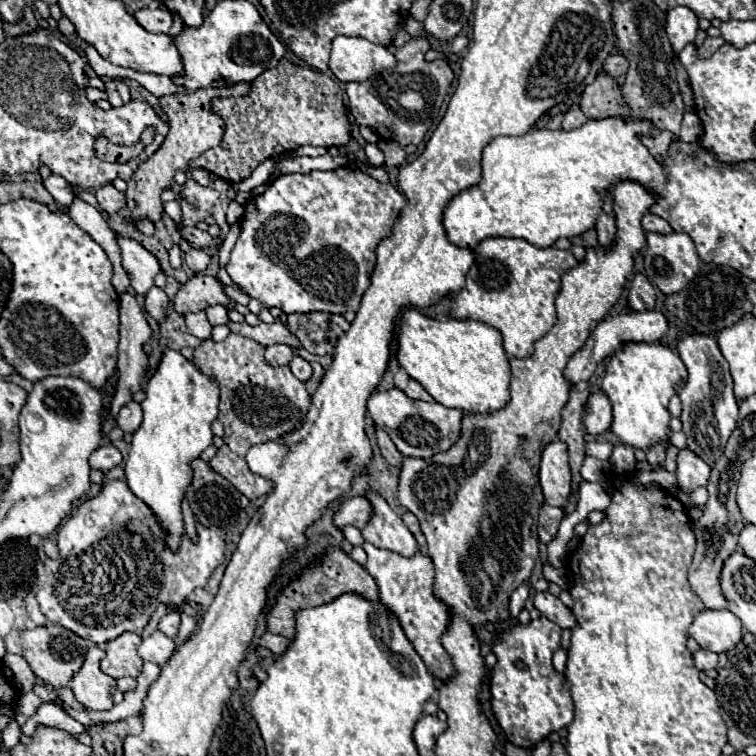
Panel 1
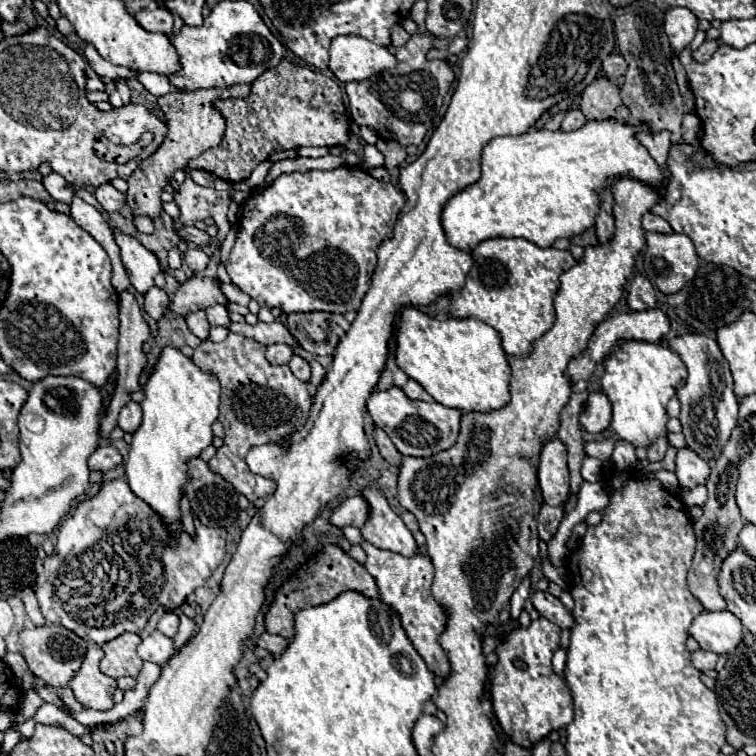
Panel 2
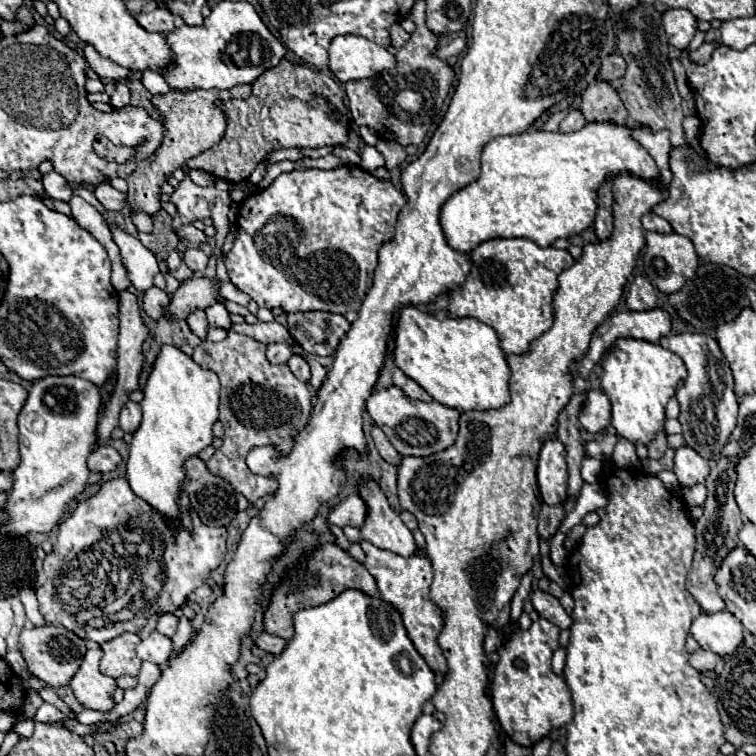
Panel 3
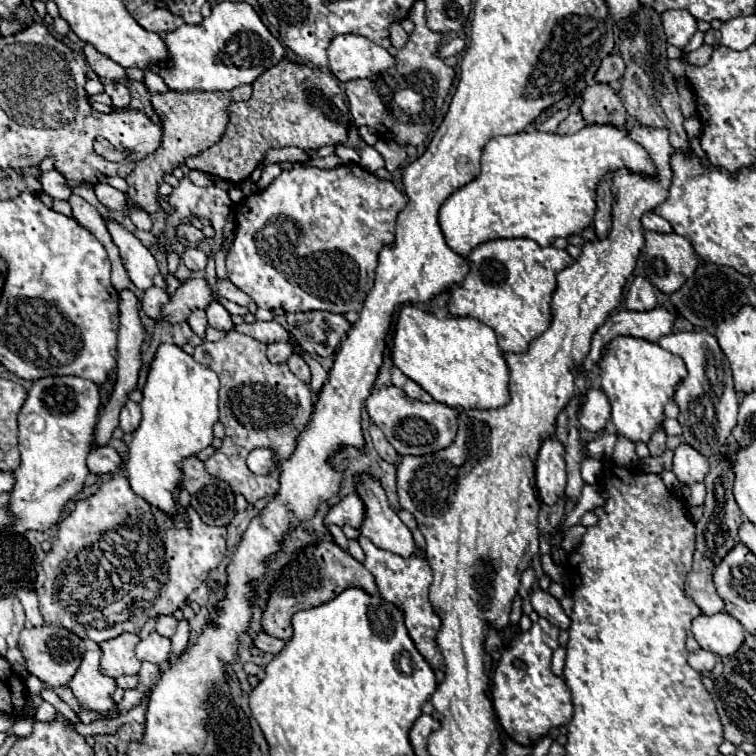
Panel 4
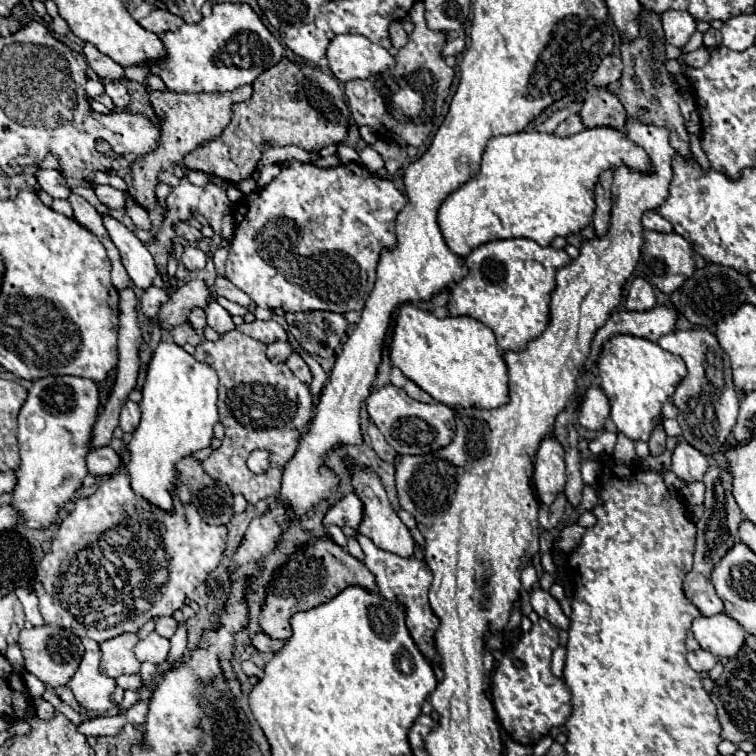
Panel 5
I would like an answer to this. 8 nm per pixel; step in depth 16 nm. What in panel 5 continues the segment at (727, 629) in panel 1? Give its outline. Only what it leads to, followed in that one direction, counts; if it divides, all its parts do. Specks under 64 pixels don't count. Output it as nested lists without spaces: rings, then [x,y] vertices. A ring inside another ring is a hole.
[[[716,614],[712,618],[698,616],[692,622],[692,634],[698,644],[718,658],[732,658],[744,646],[742,626],[726,614]]]

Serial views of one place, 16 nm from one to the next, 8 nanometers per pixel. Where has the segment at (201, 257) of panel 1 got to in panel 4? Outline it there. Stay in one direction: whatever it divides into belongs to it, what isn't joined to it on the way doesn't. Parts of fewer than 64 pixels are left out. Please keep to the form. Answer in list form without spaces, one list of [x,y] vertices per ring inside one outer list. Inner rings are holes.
[[[186,246],[184,254],[182,254],[182,262],[186,264],[188,270],[202,270],[206,266],[206,260],[208,260],[208,256],[200,248]]]

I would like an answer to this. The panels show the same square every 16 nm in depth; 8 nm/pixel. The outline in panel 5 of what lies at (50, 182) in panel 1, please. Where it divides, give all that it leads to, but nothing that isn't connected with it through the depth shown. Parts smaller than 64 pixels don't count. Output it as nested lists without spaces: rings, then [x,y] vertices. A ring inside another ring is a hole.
[[[36,170],[36,180],[40,184],[40,188],[50,194],[52,198],[68,198],[70,188],[66,186],[66,180],[62,178],[62,174],[58,170]]]

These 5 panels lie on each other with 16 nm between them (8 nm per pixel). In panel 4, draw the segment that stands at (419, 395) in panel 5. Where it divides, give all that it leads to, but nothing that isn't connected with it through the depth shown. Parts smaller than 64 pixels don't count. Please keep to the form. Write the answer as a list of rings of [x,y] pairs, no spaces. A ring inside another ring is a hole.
[[[406,380],[404,392],[406,392],[410,398],[414,398],[414,400],[420,400],[420,402],[434,402],[434,398],[432,398],[428,392],[424,392],[424,390],[422,390],[416,382],[412,382],[412,380]]]

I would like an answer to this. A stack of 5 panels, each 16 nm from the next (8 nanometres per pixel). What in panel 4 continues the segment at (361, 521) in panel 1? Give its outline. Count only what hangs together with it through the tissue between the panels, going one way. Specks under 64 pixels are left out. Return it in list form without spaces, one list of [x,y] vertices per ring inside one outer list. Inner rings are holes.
[[[348,494],[342,498],[336,506],[332,506],[324,518],[324,524],[336,524],[336,526],[352,526],[360,528],[364,520],[364,504],[356,494]]]

